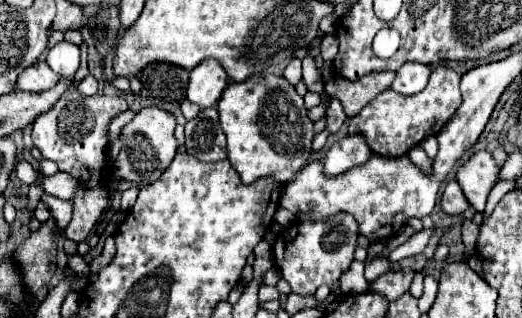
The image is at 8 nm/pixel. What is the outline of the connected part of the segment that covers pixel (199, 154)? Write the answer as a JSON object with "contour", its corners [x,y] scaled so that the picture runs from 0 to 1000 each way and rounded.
{"contour":[[[414,340],[383,346],[383,358],[372,377],[356,384],[356,465],[372,497],[387,509],[418,509],[433,497],[433,428],[429,428],[429,409],[421,403]]]}

